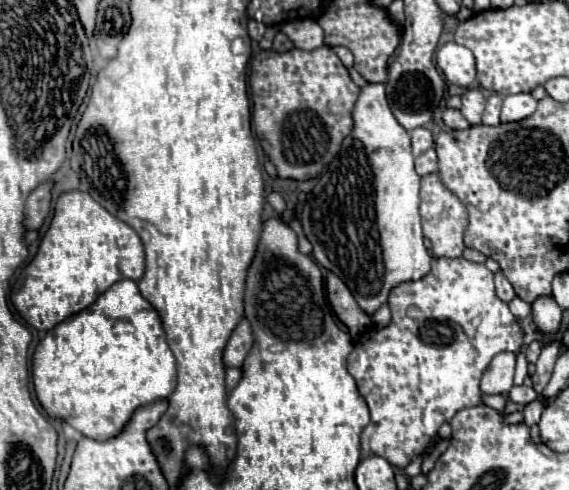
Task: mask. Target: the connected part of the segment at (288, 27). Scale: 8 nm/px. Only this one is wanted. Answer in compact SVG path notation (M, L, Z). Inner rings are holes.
M291 20L281 26L281 32L291 38L295 48L315 50L323 46L323 30L315 20Z

